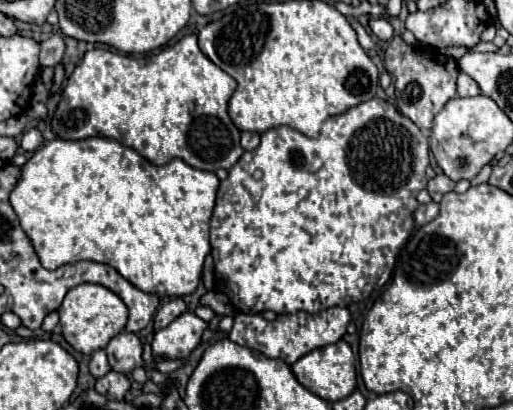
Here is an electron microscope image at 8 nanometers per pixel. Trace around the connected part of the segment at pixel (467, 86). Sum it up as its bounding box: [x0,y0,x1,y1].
[457,72,481,96]

